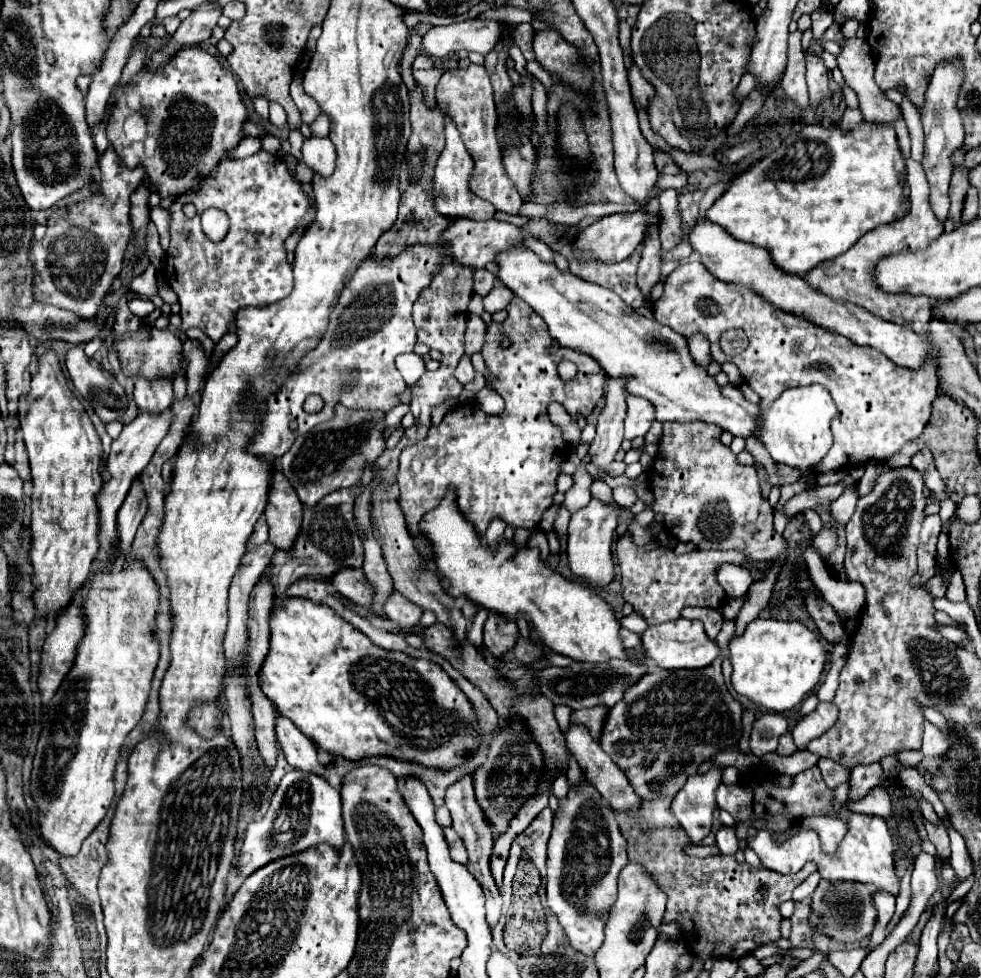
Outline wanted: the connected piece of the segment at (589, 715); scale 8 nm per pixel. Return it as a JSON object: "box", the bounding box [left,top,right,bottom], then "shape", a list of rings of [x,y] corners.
{"box":[570,705,608,741],"shape":[[[598,705],[592,709],[580,709],[580,711],[572,711],[570,723],[588,727],[592,737],[596,737],[596,741],[598,741],[600,729],[604,729],[604,715],[608,715],[608,707],[604,707],[604,705]]]}

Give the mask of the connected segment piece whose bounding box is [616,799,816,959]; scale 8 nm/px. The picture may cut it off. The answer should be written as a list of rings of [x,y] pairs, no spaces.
[[[642,801],[638,809],[616,815],[620,831],[628,841],[628,859],[642,863],[668,895],[664,923],[678,923],[684,931],[684,941],[690,945],[690,953],[702,959],[712,959],[712,955],[740,959],[756,947],[778,939],[782,919],[778,905],[788,901],[792,891],[816,867],[802,867],[796,875],[780,875],[766,867],[740,865],[734,857],[692,859],[682,851],[688,845],[688,837],[672,817],[670,801]]]

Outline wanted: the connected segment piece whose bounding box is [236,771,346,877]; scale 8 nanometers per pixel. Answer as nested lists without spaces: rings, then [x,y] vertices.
[[[286,773],[272,797],[272,803],[260,823],[250,823],[244,833],[242,849],[236,857],[238,875],[252,875],[262,865],[314,847],[318,843],[330,843],[332,847],[342,847],[346,841],[342,827],[340,791],[332,787],[320,775],[296,775]]]

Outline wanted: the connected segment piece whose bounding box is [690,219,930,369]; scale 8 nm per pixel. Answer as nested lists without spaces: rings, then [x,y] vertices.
[[[698,219],[694,229],[690,231],[690,243],[702,255],[702,263],[708,267],[708,271],[714,277],[718,277],[722,281],[748,285],[750,289],[754,289],[756,293],[766,297],[778,309],[802,315],[802,317],[806,317],[808,321],[816,323],[816,325],[822,325],[826,329],[832,329],[834,333],[840,333],[840,335],[852,339],[854,343],[870,345],[870,347],[882,351],[884,355],[888,355],[888,359],[892,359],[900,367],[918,369],[920,363],[924,361],[928,349],[930,349],[926,339],[918,337],[910,329],[904,329],[904,327],[894,325],[894,323],[884,321],[884,319],[876,319],[866,309],[862,309],[862,307],[858,307],[858,305],[854,305],[850,301],[840,301],[840,299],[836,301],[836,299],[824,297],[822,293],[818,293],[816,289],[806,285],[800,275],[788,275],[788,273],[780,271],[772,263],[770,253],[766,249],[750,245],[750,243],[736,241],[734,237],[730,237],[716,223],[710,223],[706,219]]]

